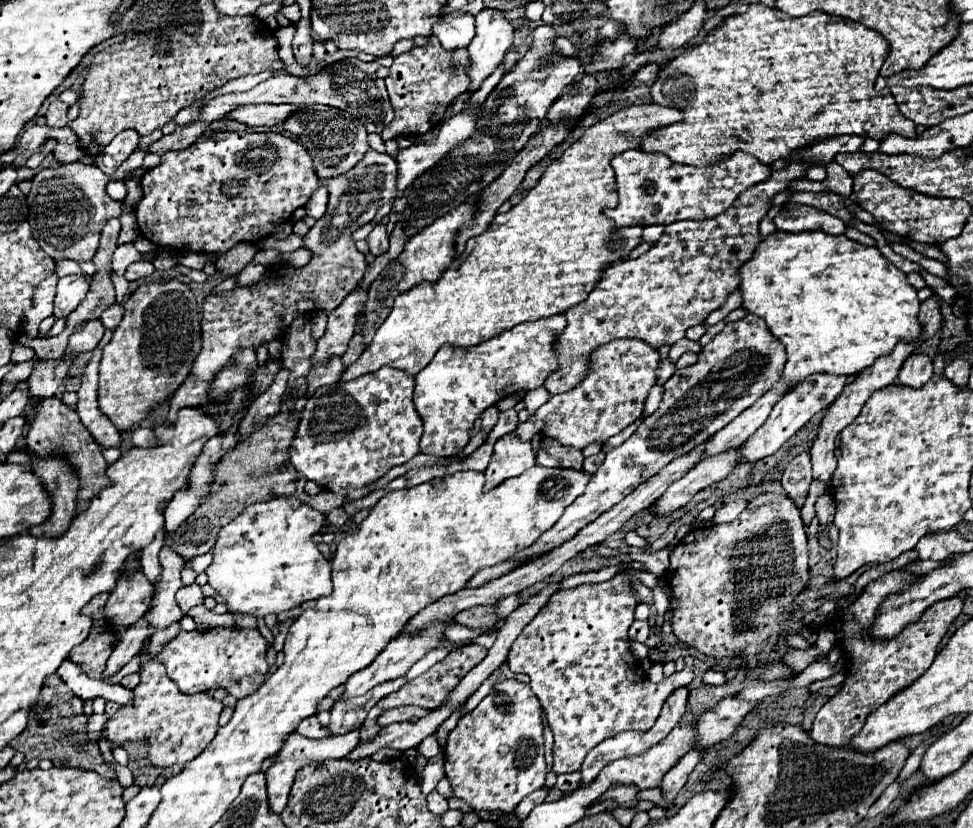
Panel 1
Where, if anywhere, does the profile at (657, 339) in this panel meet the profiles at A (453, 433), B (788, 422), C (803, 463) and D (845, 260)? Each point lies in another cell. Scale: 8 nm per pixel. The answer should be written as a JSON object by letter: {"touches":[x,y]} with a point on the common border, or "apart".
{"A":{"touches":[554,351]},"B":"apart","C":"apart","D":{"touches":[746,262]}}

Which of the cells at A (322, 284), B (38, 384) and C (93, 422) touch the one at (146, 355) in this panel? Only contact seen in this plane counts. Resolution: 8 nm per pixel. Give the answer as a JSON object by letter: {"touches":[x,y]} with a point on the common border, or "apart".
{"A":{"touches":[197,355]},"B":"apart","C":{"touches":[97,396]}}

